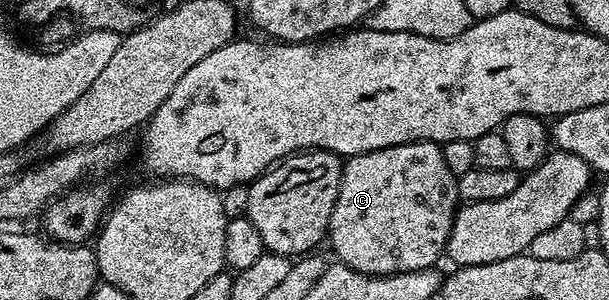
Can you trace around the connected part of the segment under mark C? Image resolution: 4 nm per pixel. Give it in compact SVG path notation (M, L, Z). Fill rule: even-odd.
M408 142L399 144L391 148L379 148L371 152L354 154L344 159L341 167L341 183L339 184L339 196L335 200L335 208L331 212L329 221L329 233L327 235L327 246L333 249L333 258L349 266L355 272L360 274L402 274L403 272L415 272L416 270L428 270L436 267L437 257L446 253L451 228L453 227L453 218L457 215L459 209L459 199L457 197L457 178L447 168L447 163L443 161L443 152L441 146L435 142Z

